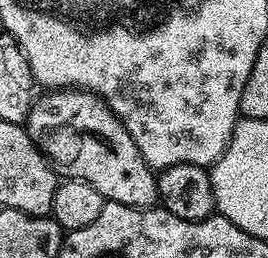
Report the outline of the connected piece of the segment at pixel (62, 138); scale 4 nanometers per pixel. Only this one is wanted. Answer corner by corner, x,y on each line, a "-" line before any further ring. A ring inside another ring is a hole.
54,88
43,96
35,97
30,115
24,123
28,136
38,146
39,152
50,161
50,165
63,179
75,178
92,184
96,192
107,202
128,204
139,208
150,208
158,202
158,179
155,171
140,156
136,140
128,136
124,124
108,108
108,104
91,90
77,88

